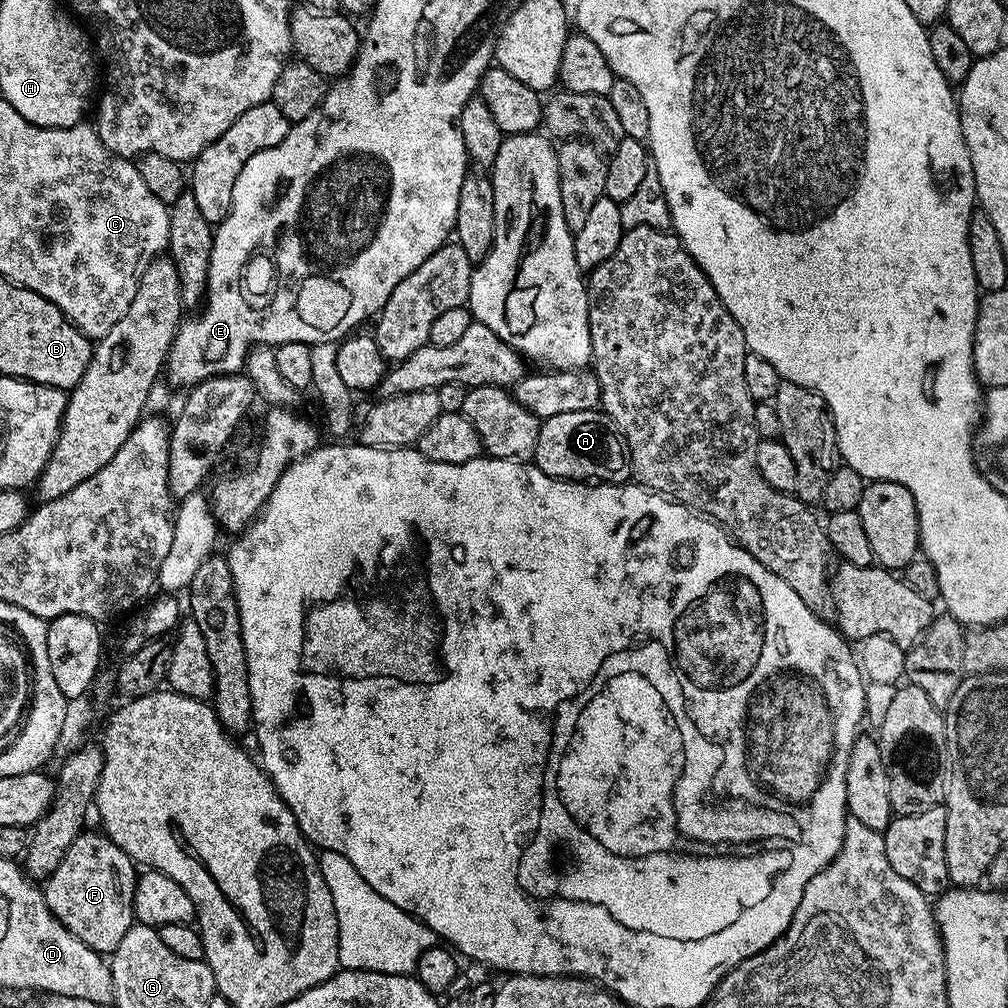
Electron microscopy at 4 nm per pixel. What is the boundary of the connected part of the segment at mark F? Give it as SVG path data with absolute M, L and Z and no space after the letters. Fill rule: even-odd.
M85 830L78 838L74 838L74 842L70 842L70 850L66 850L66 858L58 862L58 870L54 870L54 874L43 881L44 901L46 906L50 906L54 918L62 922L62 926L66 926L74 938L82 938L82 942L86 942L86 946L95 952L111 954L118 942L126 938L126 930L130 930L134 923L132 907L137 875L137 865L126 854L126 850L119 848L103 831Z

